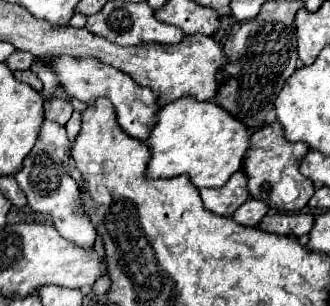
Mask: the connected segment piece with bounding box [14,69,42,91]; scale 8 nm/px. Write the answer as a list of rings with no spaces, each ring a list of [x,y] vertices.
[[[28,69],[28,71],[16,71],[14,73],[14,77],[18,79],[18,81],[24,81],[24,83],[28,83],[30,87],[34,87],[36,91],[40,91],[42,89],[42,83],[40,83],[40,79]]]

